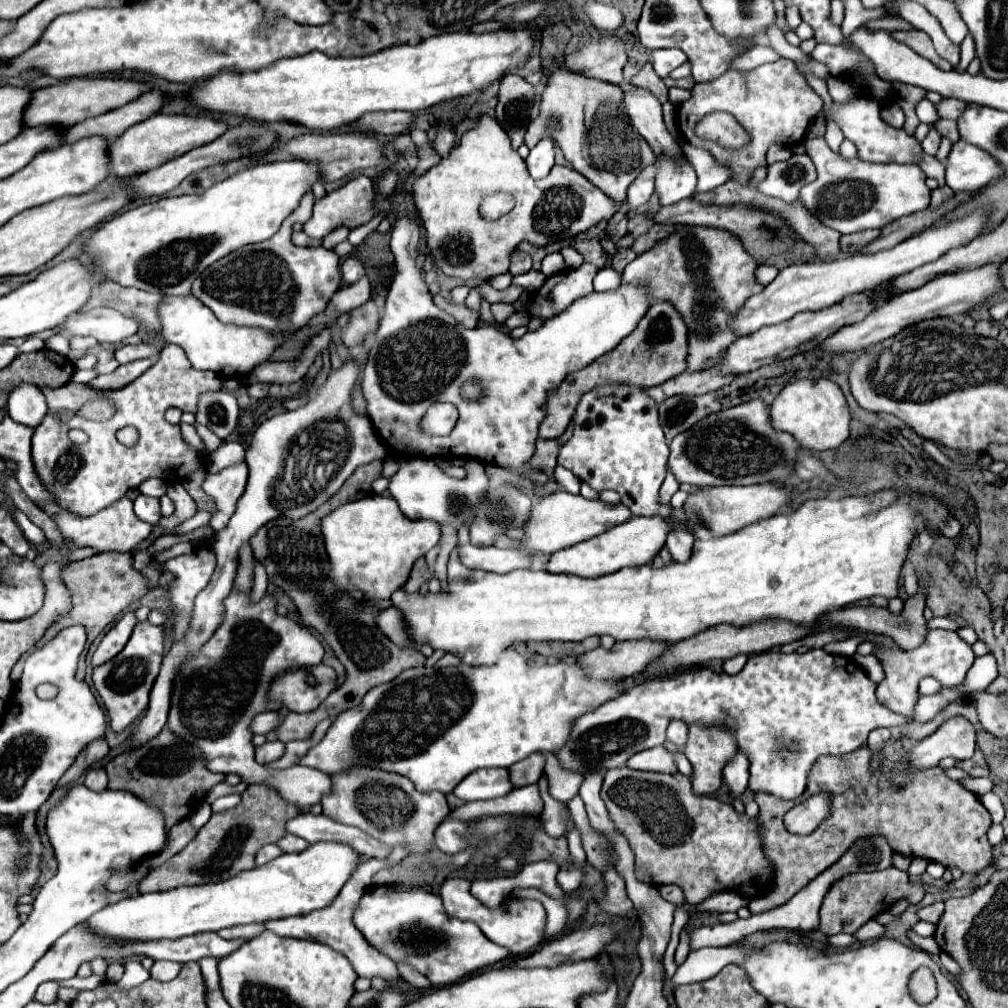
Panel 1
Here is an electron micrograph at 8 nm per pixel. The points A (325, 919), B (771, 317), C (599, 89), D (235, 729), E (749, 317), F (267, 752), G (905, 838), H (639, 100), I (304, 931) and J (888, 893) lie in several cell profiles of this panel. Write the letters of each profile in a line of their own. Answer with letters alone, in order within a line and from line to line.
A I
B E
C
D
F
G
H
J

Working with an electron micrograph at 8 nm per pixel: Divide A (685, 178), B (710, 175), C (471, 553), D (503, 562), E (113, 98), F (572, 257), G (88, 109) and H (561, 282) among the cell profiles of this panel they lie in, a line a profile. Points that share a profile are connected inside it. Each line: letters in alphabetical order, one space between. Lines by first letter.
A
B
C D
E G
F
H

